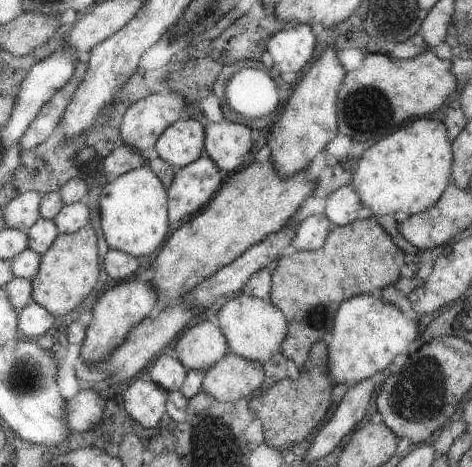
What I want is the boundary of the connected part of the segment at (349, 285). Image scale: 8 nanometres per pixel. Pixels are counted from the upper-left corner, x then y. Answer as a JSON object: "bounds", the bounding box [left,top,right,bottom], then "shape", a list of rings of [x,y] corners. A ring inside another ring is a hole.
{"bounds":[268,216,408,369],"shape":[[[371,216],[363,220],[354,220],[347,226],[334,226],[319,248],[297,250],[290,256],[279,258],[271,274],[268,294],[269,302],[275,308],[279,308],[287,323],[287,334],[278,351],[285,358],[292,360],[298,369],[301,368],[311,345],[321,341],[321,338],[330,332],[335,310],[344,300],[358,294],[376,294],[382,288],[393,284],[399,277],[399,268],[408,261],[408,257],[395,243],[396,240],[393,240]]]}

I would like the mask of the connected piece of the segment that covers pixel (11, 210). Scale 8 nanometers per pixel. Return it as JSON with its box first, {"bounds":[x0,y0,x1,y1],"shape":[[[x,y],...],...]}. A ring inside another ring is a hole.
{"bounds":[3,190,42,232],"shape":[[[31,190],[15,196],[3,208],[5,227],[26,232],[39,220],[39,203],[42,195],[37,190]]]}

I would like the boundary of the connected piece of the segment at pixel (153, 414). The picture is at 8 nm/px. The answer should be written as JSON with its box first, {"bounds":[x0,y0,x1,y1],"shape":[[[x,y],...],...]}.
{"bounds":[123,380,166,428],"shape":[[[133,380],[123,391],[125,412],[143,428],[153,428],[166,414],[166,390],[152,380]]]}

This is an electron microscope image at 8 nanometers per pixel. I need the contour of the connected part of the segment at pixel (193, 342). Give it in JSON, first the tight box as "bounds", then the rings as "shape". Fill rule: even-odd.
{"bounds":[173,320,228,399],"shape":[[[203,320],[202,322],[193,324],[193,326],[187,328],[185,332],[181,332],[181,335],[178,336],[175,342],[175,346],[173,346],[173,352],[175,352],[175,358],[187,370],[187,376],[183,379],[178,391],[183,395],[183,398],[188,399],[201,391],[200,386],[203,376],[205,376],[205,370],[212,364],[215,364],[217,360],[223,358],[228,350],[225,337],[221,334],[217,325]]]}

